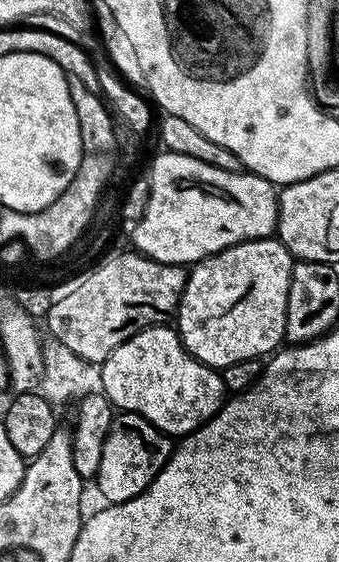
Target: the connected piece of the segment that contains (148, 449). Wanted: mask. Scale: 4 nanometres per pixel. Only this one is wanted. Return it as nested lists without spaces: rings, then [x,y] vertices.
[[[115,414],[104,441],[104,454],[100,457],[100,469],[96,476],[98,491],[106,498],[103,500],[107,504],[123,503],[139,495],[169,461],[171,450],[171,436],[156,429],[144,416]]]

